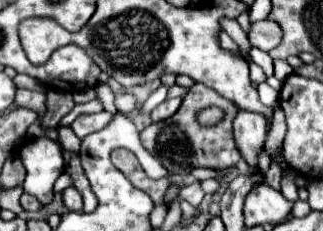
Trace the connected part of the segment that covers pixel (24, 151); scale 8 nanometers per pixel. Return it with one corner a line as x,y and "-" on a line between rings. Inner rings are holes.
48,137
28,140
18,148
18,155
25,167
23,189
37,197
43,205
53,201
53,185
65,169
63,147

